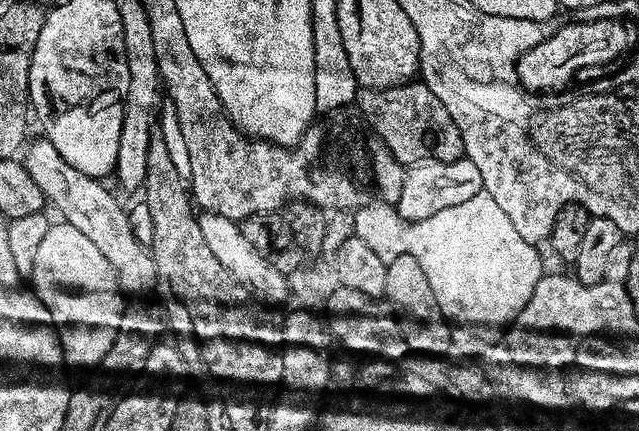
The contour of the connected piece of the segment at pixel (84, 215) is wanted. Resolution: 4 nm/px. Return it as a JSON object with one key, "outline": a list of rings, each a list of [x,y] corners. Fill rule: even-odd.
{"outline":[[[51,138],[36,139],[31,143],[32,140],[22,155],[24,168],[30,173],[30,177],[34,177],[38,189],[42,189],[45,200],[51,206],[52,203],[56,206],[56,211],[60,214],[57,216],[63,222],[74,225],[74,229],[79,229],[93,245],[98,245],[98,253],[102,253],[102,257],[110,261],[110,269],[121,292],[129,296],[140,295],[151,287],[155,288],[156,262],[151,250],[136,239],[125,204],[120,204],[103,187],[105,184],[101,180],[86,173],[78,173],[78,169],[74,169],[74,165],[70,165],[58,153]]]}

